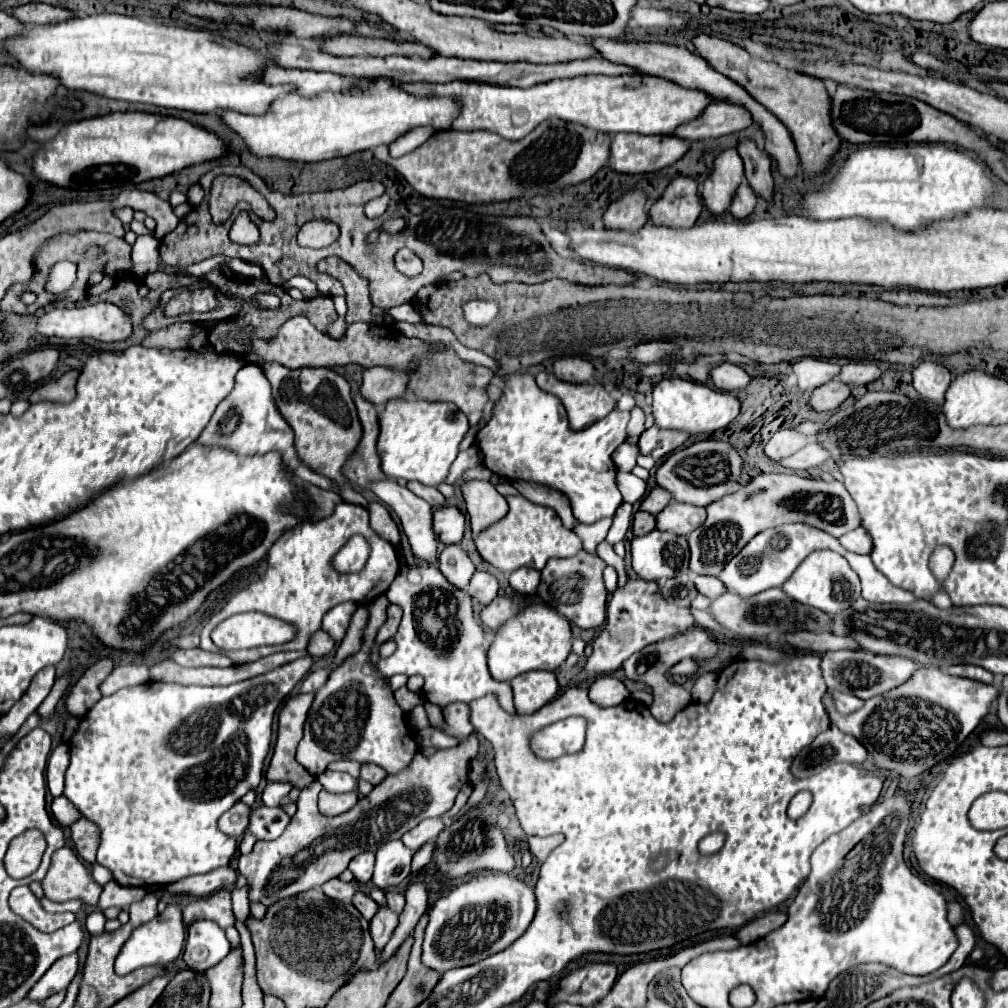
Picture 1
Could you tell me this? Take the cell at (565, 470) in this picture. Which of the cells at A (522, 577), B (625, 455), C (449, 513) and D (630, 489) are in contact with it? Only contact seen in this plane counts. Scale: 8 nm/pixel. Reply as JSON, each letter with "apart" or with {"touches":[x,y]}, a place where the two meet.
{"A":"apart","B":{"touches":[612,454]},"C":"apart","D":{"touches":[618,487]}}

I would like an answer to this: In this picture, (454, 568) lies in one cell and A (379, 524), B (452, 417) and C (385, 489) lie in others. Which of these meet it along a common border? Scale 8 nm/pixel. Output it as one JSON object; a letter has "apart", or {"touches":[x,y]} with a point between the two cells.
{"A":"apart","B":"apart","C":{"touches":[437,557]}}

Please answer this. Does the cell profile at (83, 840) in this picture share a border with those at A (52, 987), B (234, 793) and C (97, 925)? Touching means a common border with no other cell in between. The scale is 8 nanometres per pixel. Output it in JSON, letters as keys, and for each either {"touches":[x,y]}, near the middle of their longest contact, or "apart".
{"A":"apart","B":{"touches":[98,834]},"C":"apart"}

